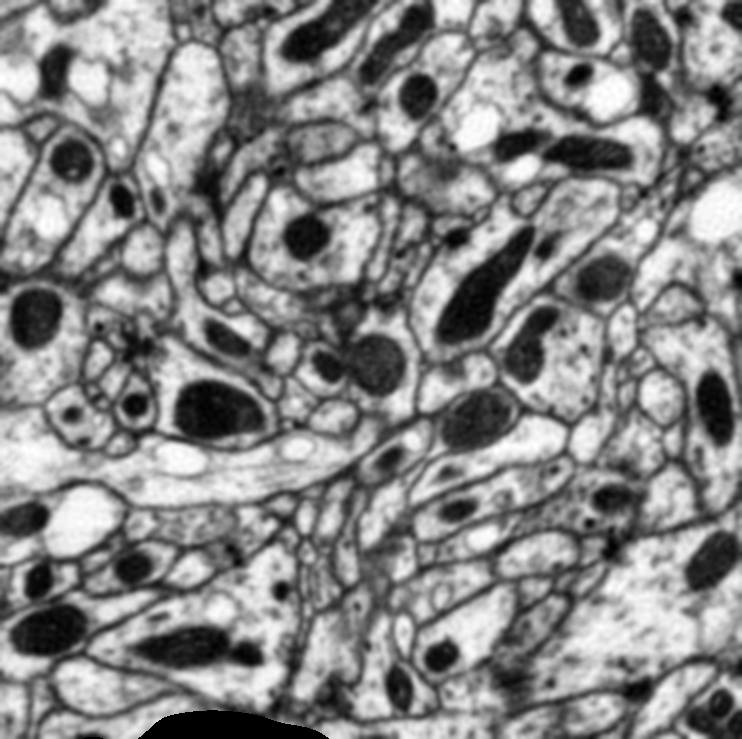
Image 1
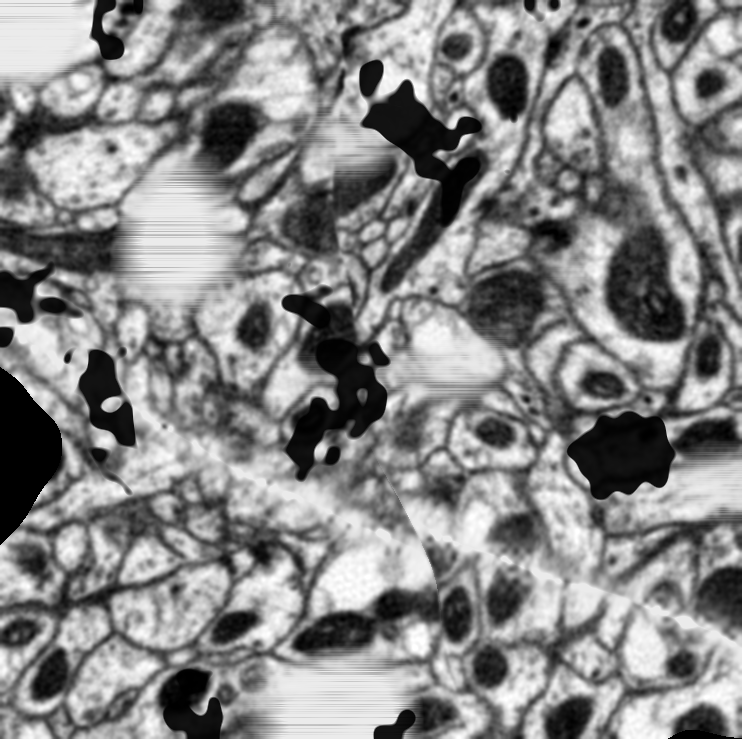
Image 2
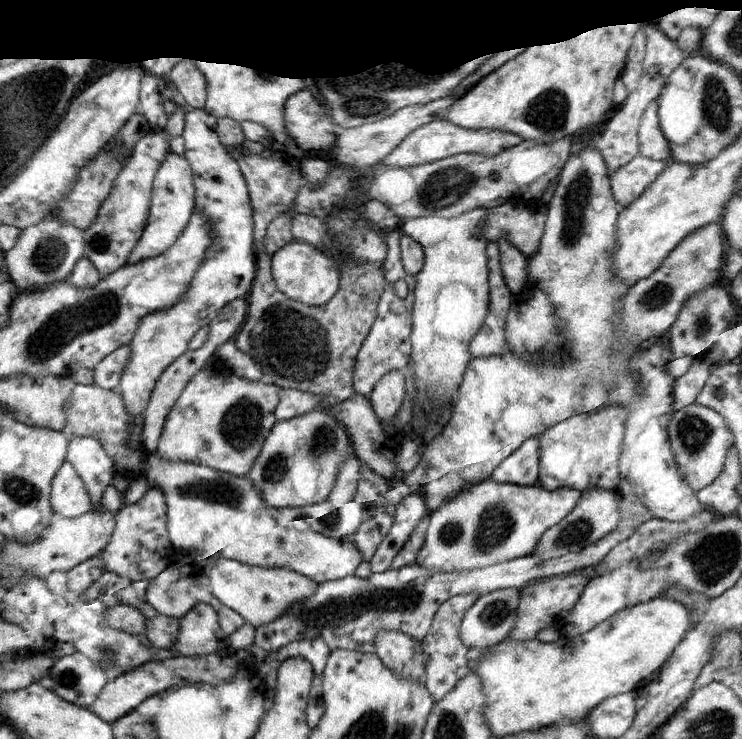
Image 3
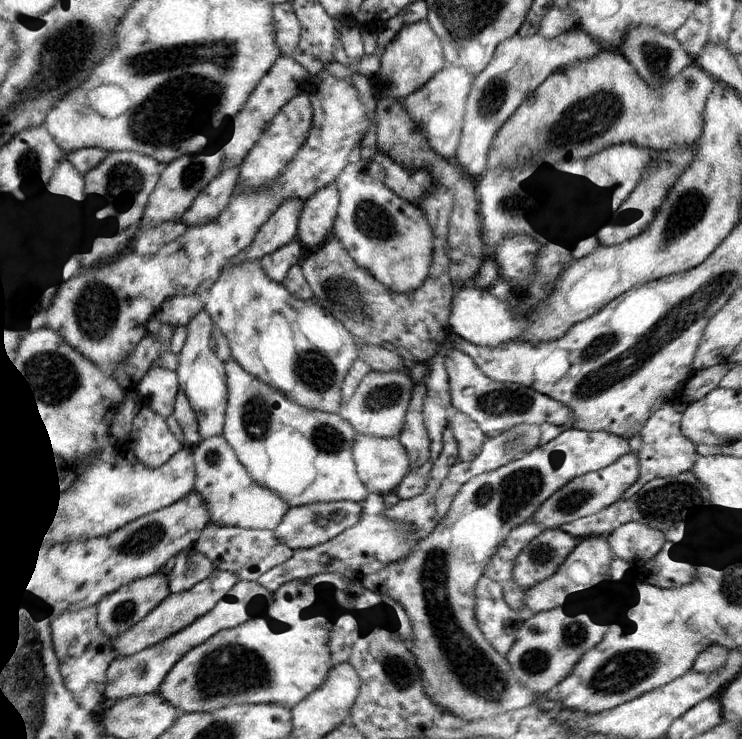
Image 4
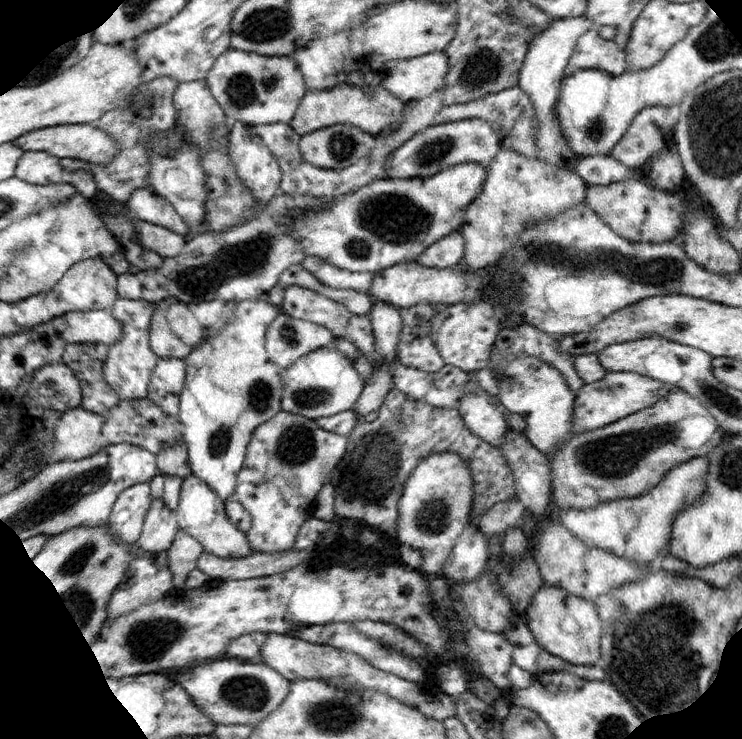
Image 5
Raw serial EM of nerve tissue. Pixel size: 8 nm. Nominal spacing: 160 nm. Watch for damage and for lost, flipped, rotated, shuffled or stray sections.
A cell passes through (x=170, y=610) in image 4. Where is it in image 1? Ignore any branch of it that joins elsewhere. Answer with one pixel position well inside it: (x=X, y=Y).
(x=139, y=567)

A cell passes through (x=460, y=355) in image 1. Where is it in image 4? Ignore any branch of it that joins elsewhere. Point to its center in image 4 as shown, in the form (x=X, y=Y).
(x=698, y=214)

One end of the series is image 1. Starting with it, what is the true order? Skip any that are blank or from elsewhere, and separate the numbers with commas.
1, 4, 5, 3, 2

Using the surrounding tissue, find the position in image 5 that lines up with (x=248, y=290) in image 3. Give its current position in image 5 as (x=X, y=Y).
(x=371, y=538)

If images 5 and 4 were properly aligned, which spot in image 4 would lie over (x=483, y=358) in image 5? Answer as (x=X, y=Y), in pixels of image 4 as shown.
(x=505, y=338)

